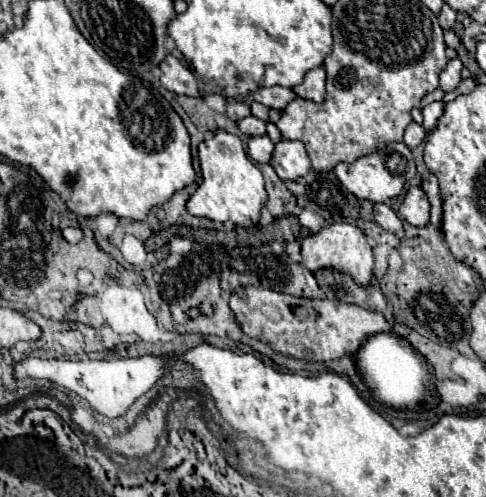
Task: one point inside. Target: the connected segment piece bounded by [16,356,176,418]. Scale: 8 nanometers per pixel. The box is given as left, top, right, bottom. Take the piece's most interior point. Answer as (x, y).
(111, 386)

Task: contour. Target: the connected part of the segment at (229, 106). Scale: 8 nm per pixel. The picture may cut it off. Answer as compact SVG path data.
M228 100L228 102L226 102L226 114L228 114L230 120L238 122L238 120L242 120L244 116L250 114L250 106L248 106L246 102L234 102L234 100Z

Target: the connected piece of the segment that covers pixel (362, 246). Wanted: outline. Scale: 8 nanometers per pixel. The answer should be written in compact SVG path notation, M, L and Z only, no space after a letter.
M340 222L340 224L330 224L322 228L318 234L310 234L302 240L302 264L310 272L320 268L336 268L350 274L360 286L368 286L374 268L374 256L372 248L366 242L364 232L354 224Z

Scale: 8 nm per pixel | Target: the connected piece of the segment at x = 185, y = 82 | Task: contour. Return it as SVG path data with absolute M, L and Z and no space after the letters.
M168 54L162 62L160 62L160 70L162 70L162 86L174 94L184 94L184 96L192 96L192 98L204 98L204 94L198 88L198 80L196 76L184 68L180 64L178 58L174 58L172 54Z

